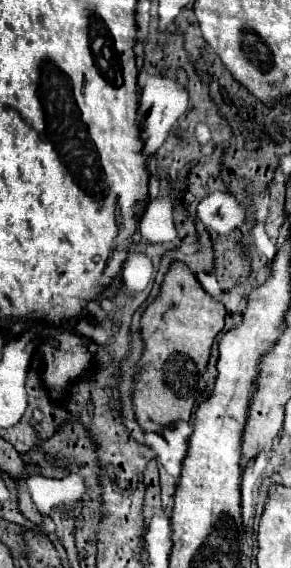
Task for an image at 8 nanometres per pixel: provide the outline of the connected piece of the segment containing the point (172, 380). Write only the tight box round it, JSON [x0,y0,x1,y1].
[133,262,225,432]

